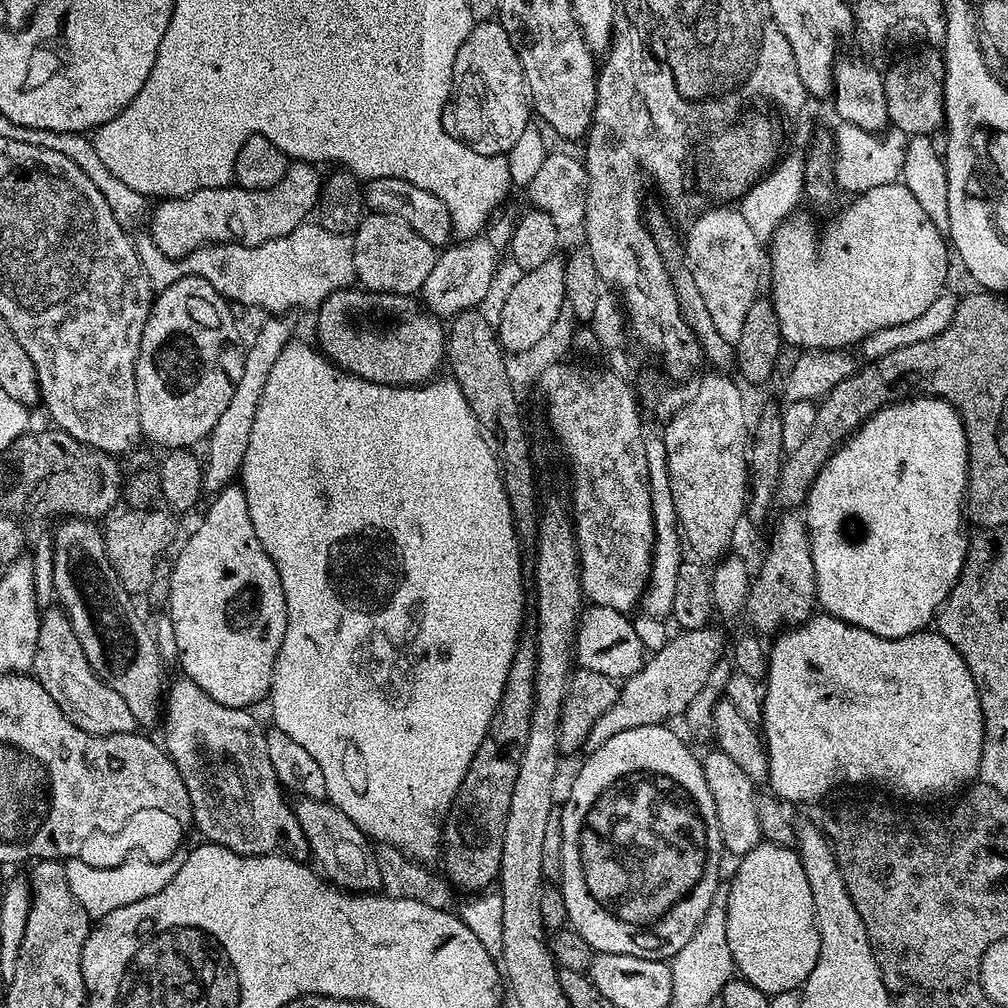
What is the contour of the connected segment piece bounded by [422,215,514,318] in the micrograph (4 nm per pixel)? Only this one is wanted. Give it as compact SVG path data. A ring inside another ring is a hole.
M497 215L489 223L486 232L473 236L467 242L460 242L457 248L448 246L437 255L434 270L426 278L422 289L422 304L428 311L441 318L451 318L471 308L479 309L480 303L492 288L496 276L496 252L509 247L512 243L513 221ZM488 235L492 235L492 240Z

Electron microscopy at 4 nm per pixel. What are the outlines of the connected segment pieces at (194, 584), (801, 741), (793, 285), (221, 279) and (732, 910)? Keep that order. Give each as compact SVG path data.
M227 486L211 497L212 505L204 516L204 521L196 528L196 533L184 544L184 549L174 556L172 577L170 578L170 598L166 605L166 613L172 619L172 636L176 639L176 652L180 655L180 668L187 679L193 680L214 702L222 702L222 706L251 709L260 699L267 697L272 690L272 671L274 662L280 653L282 638L286 634L288 619L286 618L286 594L282 594L282 578L278 578L278 570L266 554L262 542L258 542L258 534L254 534L254 526L250 522L250 514L246 506L244 490L239 486Z
M813 614L805 624L797 624L781 631L775 637L772 649L766 652L766 679L762 684L764 693L764 719L762 735L764 749L768 751L767 787L777 797L795 806L822 801L825 788L831 788L836 781L871 779L885 780L905 795L922 796L927 802L940 802L955 788L964 790L979 777L982 742L984 741L984 711L974 678L958 650L935 630L915 632L906 638L882 638L870 634L853 624L847 624L837 616Z
M897 182L886 186L874 186L874 190L857 195L832 221L828 229L821 234L820 240L816 237L816 228L801 214L793 214L787 220L782 221L776 228L770 241L770 276L772 272L772 293L770 299L774 306L774 314L778 314L778 326L780 327L780 339L785 345L796 350L844 350L849 346L859 345L870 334L887 327L899 326L904 322L911 322L919 318L934 300L945 291L944 283L948 280L948 252L950 256L950 244L945 233L930 222L926 210L918 203L918 198L910 194L910 190L904 183Z
M316 222L300 224L290 234L277 240L268 240L257 248L248 248L245 244L207 244L205 248L194 250L180 260L172 260L162 250L154 246L151 236L141 234L135 237L136 253L140 259L142 270L150 282L153 293L166 290L166 286L174 286L184 276L200 276L218 290L218 294L233 305L245 304L248 308L265 308L268 314L288 314L291 308L319 309L320 304L330 294L341 292L356 280L354 270L354 254L352 253L352 236L336 236L328 230L320 228Z
M760 843L757 848L750 850L744 856L739 857L736 876L730 880L730 898L728 899L728 917L726 918L726 942L730 946L730 954L735 971L743 979L748 980L758 990L768 993L769 997L778 995L779 992L795 992L810 978L810 970L814 970L814 962L818 962L818 950L820 949L820 935L816 929L816 915L814 914L814 897L810 894L810 882L806 882L806 870L802 870L799 851L791 847Z

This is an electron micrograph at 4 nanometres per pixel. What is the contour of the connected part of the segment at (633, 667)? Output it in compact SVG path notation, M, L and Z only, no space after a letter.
M592 604L580 614L580 626L575 629L576 647L574 660L583 671L602 674L606 678L623 682L641 668L646 659L642 638L634 634L632 620L625 613Z

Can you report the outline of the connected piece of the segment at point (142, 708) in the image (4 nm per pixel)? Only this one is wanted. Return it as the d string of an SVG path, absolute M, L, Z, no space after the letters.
M68 518L60 529L56 528L53 542L54 548L54 584L55 599L62 605L64 612L74 626L74 634L78 634L78 642L86 654L86 662L95 670L96 675L109 684L126 702L130 714L134 714L137 725L144 730L161 723L162 705L166 700L166 679L164 668L160 665L160 648L152 637L150 629L144 625L140 612L136 609L133 593L127 592L114 574L114 566L110 566L110 558L106 554L104 534L91 520Z

